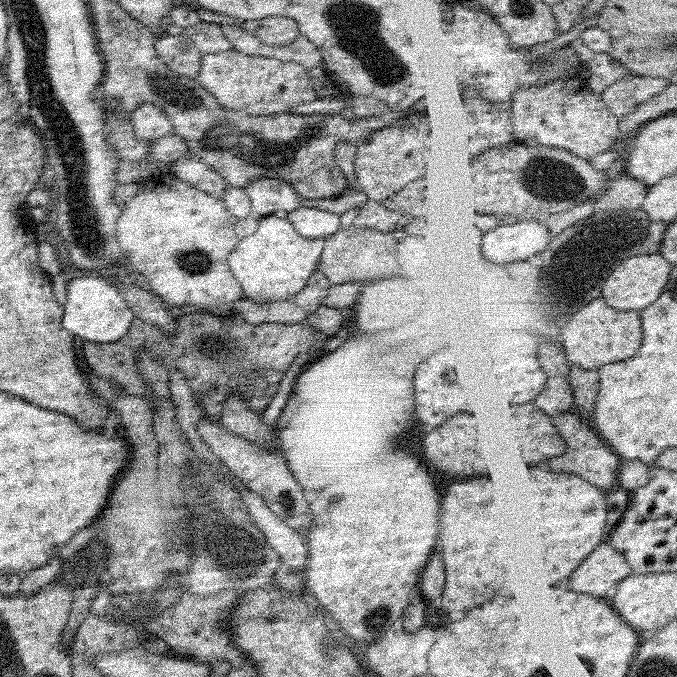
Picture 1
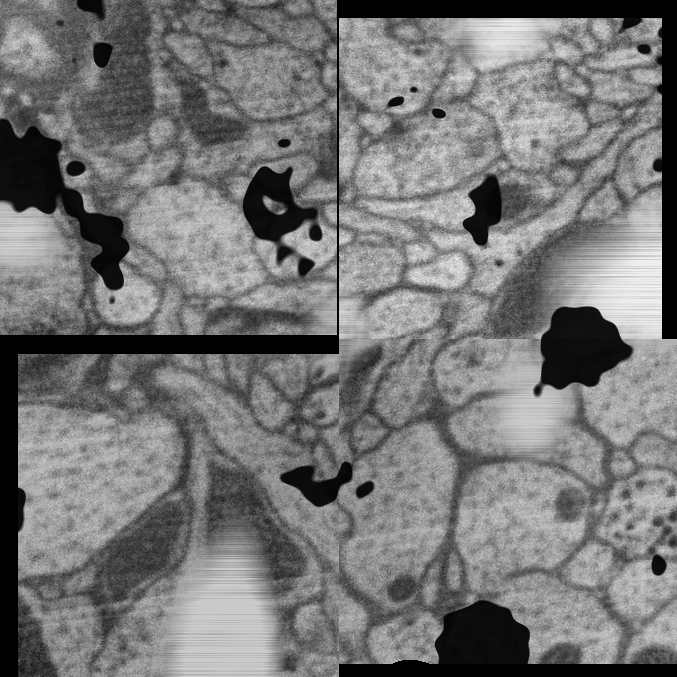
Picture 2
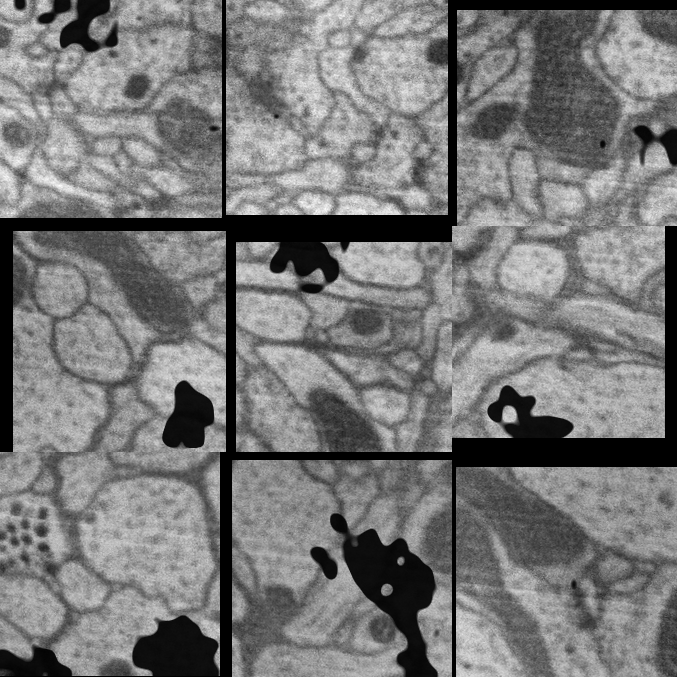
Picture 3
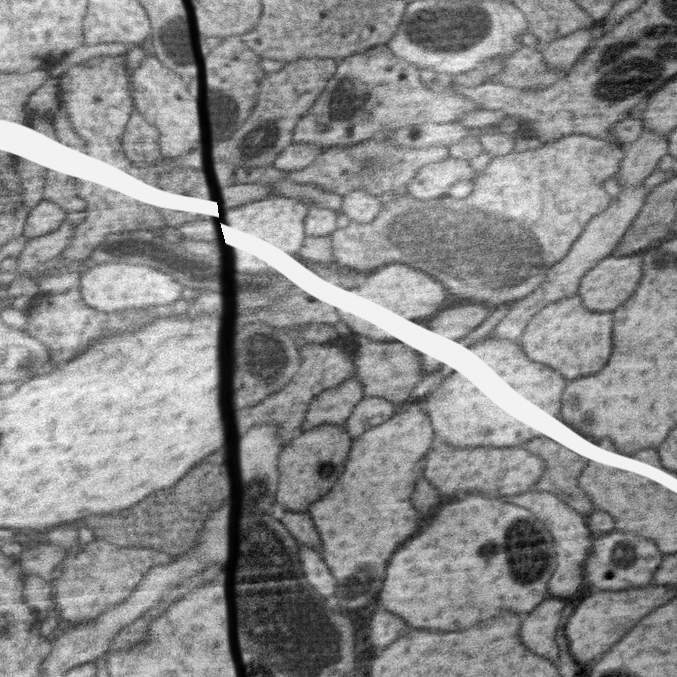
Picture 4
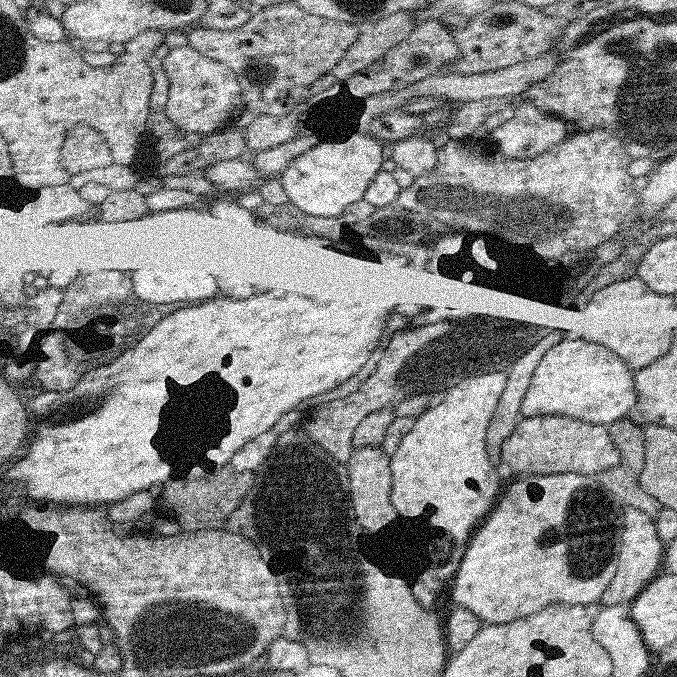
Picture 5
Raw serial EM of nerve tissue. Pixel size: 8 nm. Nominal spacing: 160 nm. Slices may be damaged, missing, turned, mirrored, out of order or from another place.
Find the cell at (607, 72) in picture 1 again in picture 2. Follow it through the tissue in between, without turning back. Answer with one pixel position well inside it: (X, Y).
(608, 87)

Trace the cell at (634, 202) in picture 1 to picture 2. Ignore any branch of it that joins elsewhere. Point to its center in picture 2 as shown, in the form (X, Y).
(606, 202)

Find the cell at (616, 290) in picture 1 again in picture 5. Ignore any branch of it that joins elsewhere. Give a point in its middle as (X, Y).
(672, 263)

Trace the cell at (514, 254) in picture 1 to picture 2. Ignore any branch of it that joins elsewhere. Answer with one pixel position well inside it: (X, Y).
(451, 271)

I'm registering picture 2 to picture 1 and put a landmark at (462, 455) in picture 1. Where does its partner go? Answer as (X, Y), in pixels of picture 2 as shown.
(474, 438)

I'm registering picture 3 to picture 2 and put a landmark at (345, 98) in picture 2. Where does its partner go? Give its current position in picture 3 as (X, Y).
(310, 69)

